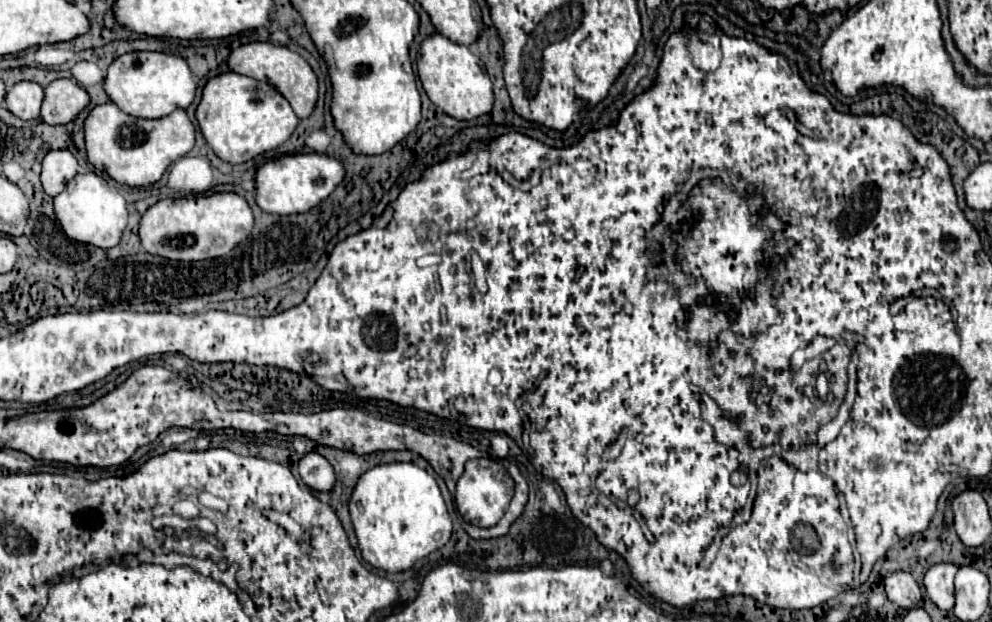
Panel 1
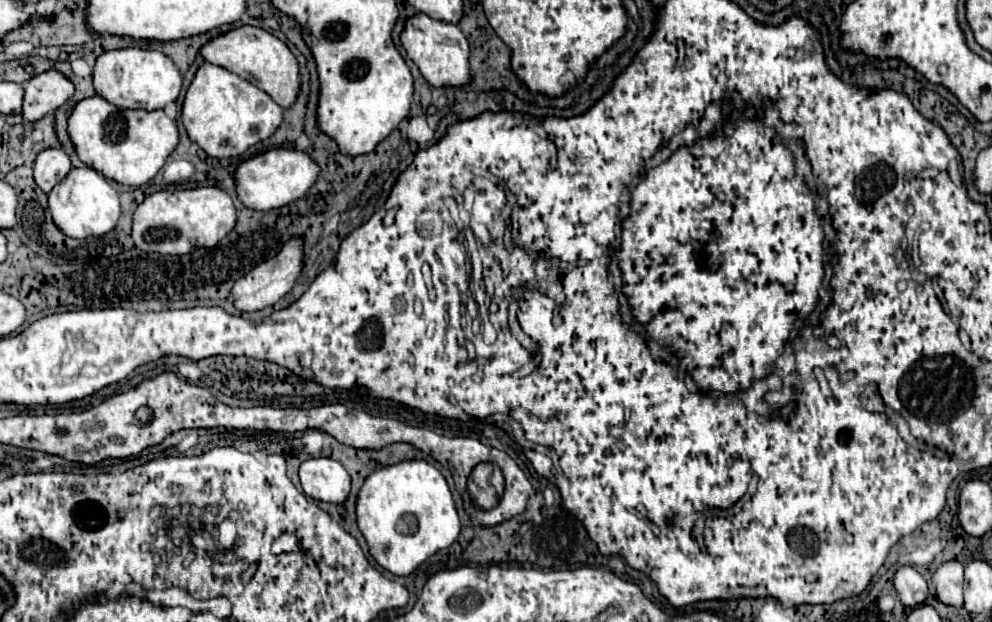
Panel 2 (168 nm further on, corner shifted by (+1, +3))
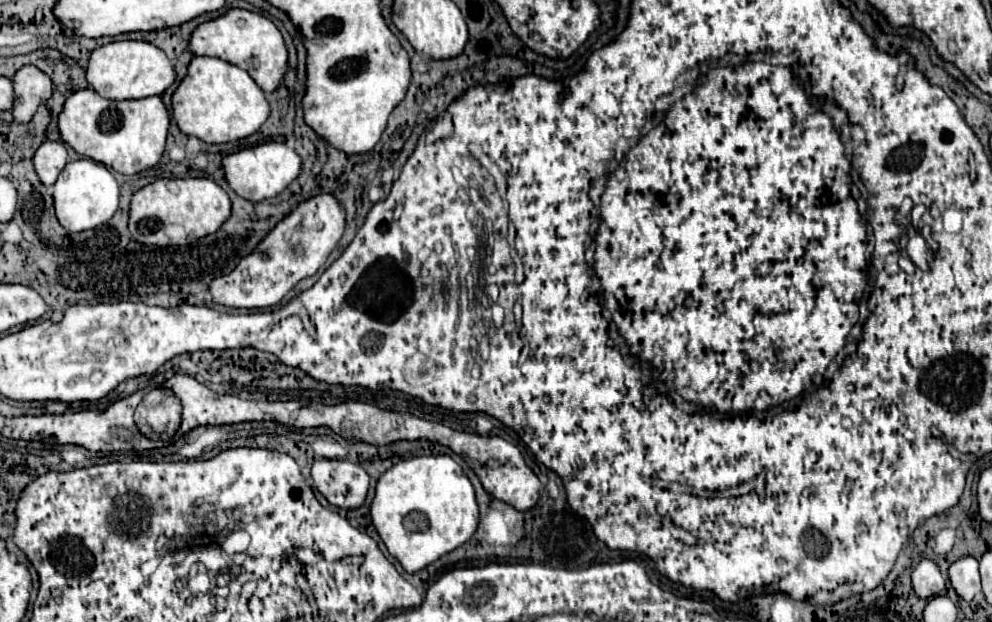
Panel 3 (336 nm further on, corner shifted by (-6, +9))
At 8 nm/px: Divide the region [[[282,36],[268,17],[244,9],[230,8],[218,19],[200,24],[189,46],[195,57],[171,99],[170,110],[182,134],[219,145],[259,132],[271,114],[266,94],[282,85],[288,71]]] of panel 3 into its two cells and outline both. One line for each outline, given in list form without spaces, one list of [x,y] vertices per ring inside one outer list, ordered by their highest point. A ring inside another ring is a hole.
[[[228,9],[218,19],[200,24],[195,29],[189,46],[194,56],[223,59],[244,69],[265,94],[276,91],[288,71],[288,49],[280,29],[268,17],[244,9]]]
[[[195,56],[187,68],[186,77],[181,80],[178,89],[172,95],[170,109],[182,134],[193,135],[193,137],[198,137],[207,144],[226,144],[254,135],[270,118],[271,104],[268,103],[265,92],[244,69],[240,69],[240,67],[236,67],[236,65],[223,59],[208,56]]]

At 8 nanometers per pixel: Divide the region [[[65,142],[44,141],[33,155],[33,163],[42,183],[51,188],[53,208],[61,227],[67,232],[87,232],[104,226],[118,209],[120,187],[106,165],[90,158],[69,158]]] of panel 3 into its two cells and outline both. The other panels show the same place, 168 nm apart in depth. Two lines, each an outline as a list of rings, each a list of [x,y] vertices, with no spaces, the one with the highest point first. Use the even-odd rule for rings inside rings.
[[[44,141],[33,155],[33,163],[42,183],[52,188],[69,162],[70,149],[65,142]]]
[[[90,158],[70,159],[51,188],[53,208],[67,232],[87,232],[104,226],[118,209],[120,187],[106,165]]]

